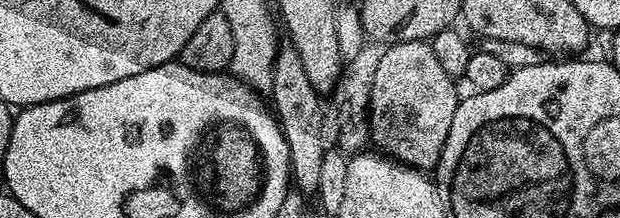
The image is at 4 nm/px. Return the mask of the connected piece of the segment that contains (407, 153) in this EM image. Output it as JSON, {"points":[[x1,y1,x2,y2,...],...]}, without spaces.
{"points":[[412,40,388,45,379,58,369,96,367,125,372,147,410,168,436,169,459,103,453,84,454,77,439,66,432,43]]}

